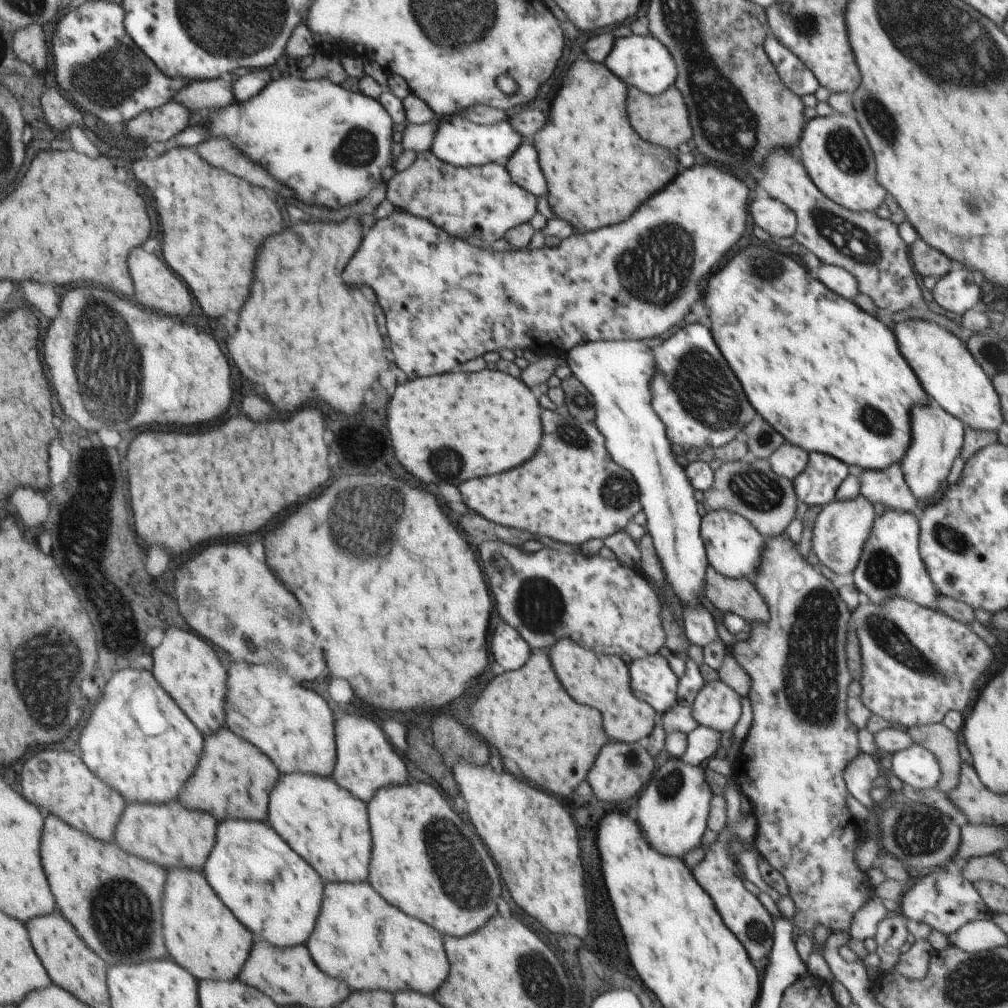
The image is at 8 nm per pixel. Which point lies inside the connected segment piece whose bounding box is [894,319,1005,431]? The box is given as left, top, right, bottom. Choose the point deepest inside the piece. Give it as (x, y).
(949, 373)

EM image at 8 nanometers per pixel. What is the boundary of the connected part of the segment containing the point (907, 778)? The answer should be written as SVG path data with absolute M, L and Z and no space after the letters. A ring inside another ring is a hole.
M913 743L912 746L892 753L892 772L903 784L920 790L936 789L942 776L936 756L926 748Z

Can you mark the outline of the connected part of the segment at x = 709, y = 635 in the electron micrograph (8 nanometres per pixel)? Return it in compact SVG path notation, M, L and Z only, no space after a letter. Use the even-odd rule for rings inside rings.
M703 604L700 606L682 606L682 610L683 631L691 644L704 648L716 640L721 640L708 607Z

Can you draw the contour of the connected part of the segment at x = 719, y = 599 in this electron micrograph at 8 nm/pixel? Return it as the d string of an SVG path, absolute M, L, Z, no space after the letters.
M706 568L704 598L721 614L732 612L746 622L768 622L770 613L753 583L746 578L730 578Z

